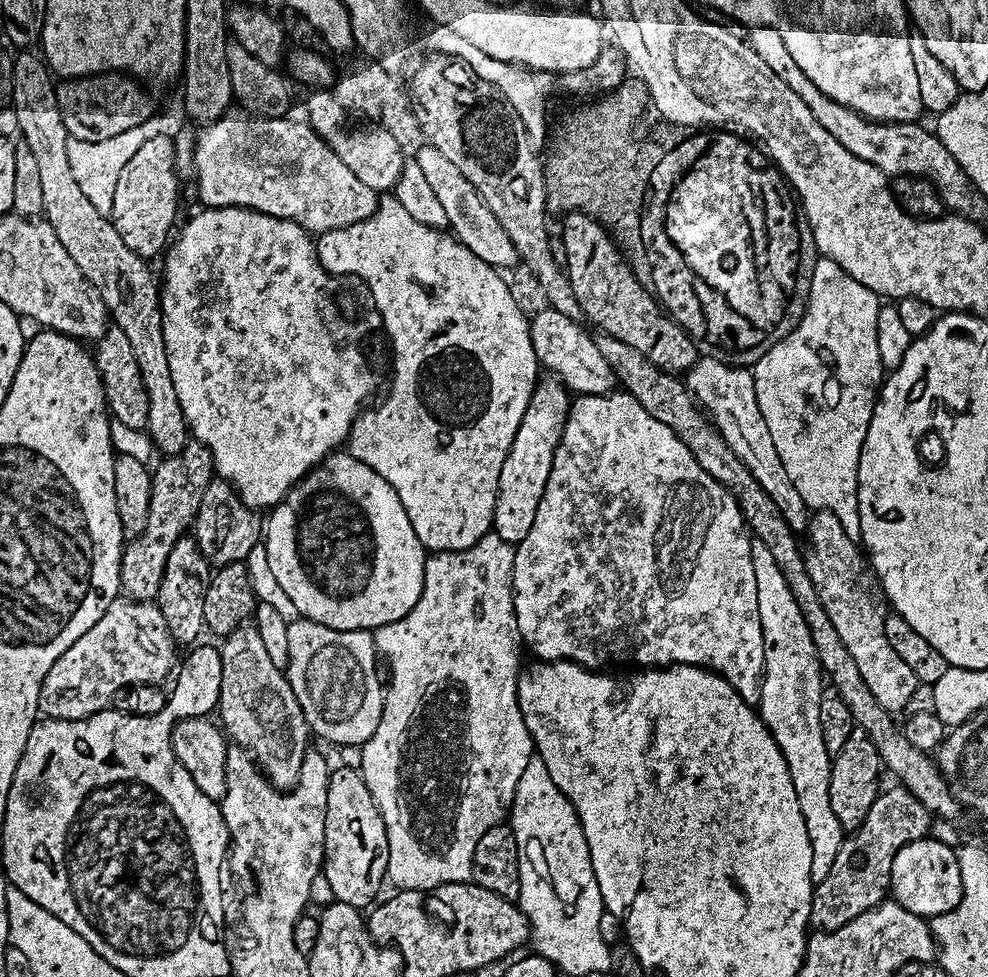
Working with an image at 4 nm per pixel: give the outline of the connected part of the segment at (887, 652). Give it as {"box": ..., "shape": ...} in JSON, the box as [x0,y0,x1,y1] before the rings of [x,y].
{"box":[810,511,919,714],"shape":[[[817,511],[810,520],[811,534],[810,569],[822,606],[878,704],[893,714],[905,711],[919,681],[886,639],[890,605],[881,577],[872,569],[863,547],[842,530],[842,522],[834,514]]]}

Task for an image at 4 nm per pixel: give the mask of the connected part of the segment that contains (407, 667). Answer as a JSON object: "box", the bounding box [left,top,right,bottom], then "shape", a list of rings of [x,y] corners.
{"box":[362,530,534,890],"shape":[[[492,530],[488,535],[484,536],[478,542],[474,542],[474,546],[470,546],[466,550],[458,550],[457,552],[437,552],[429,555],[424,562],[424,589],[418,598],[418,602],[410,610],[410,614],[406,614],[401,620],[390,622],[386,626],[375,629],[374,639],[379,655],[388,659],[388,664],[392,667],[392,685],[389,683],[386,688],[384,698],[384,713],[380,719],[378,730],[370,739],[362,745],[362,752],[368,755],[368,760],[372,764],[368,764],[362,768],[363,775],[366,777],[369,788],[372,789],[372,796],[376,800],[376,804],[380,807],[380,813],[384,819],[386,826],[386,834],[388,835],[388,876],[397,885],[400,890],[427,890],[429,888],[437,888],[440,884],[462,884],[465,883],[472,875],[472,863],[474,862],[474,852],[478,846],[478,840],[482,838],[482,834],[486,834],[486,830],[490,830],[495,824],[501,823],[509,815],[512,800],[516,796],[518,790],[518,782],[522,778],[522,770],[526,770],[526,762],[530,762],[530,758],[534,754],[534,745],[532,736],[528,733],[526,722],[522,716],[520,702],[518,698],[518,684],[520,682],[520,674],[522,665],[520,665],[520,648],[522,652],[522,641],[520,632],[518,631],[518,622],[514,614],[514,598],[512,597],[512,579],[514,578],[514,558],[516,557],[516,549],[513,544],[506,542],[502,538],[498,538],[498,534]]]}

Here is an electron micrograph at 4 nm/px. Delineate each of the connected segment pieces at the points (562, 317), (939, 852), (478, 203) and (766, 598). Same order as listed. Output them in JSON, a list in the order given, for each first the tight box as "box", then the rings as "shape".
[{"box":[530,306,617,396],"shape":[[[544,306],[530,320],[532,345],[537,361],[548,367],[547,371],[555,376],[569,393],[581,396],[606,396],[617,387],[616,375],[612,373],[610,362],[602,358],[602,350],[598,350],[595,339],[587,336],[575,320],[566,318],[566,314],[558,314],[558,310]]]},{"box":[890,838,964,918],"shape":[[[931,838],[915,840],[902,846],[892,863],[890,892],[896,903],[916,916],[935,918],[953,912],[964,893],[957,849]]]},{"box":[414,146,518,270],"shape":[[[427,146],[417,151],[414,159],[418,162],[418,166],[422,166],[422,174],[425,175],[426,182],[430,182],[434,194],[438,194],[438,202],[442,202],[442,210],[446,210],[448,228],[456,239],[466,245],[478,258],[482,258],[482,262],[491,264],[497,270],[505,270],[504,268],[512,268],[518,264],[516,247],[510,240],[510,234],[506,234],[502,222],[498,222],[490,206],[486,206],[486,202],[474,190],[474,186],[470,186],[470,182],[462,178],[458,166],[453,166],[439,150]]]},{"box":[751,537,846,885],"shape":[[[755,537],[751,542],[751,561],[754,563],[758,618],[762,622],[764,639],[764,679],[760,682],[758,711],[774,742],[778,742],[778,750],[782,750],[786,758],[786,766],[794,782],[794,794],[798,794],[798,806],[810,838],[810,874],[813,885],[817,885],[830,874],[830,866],[834,866],[834,858],[838,858],[838,850],[846,839],[844,827],[838,818],[834,818],[834,810],[830,810],[833,757],[828,755],[826,742],[822,742],[818,718],[818,697],[822,691],[820,663],[816,661],[814,642],[802,611],[776,560],[767,545]]]}]

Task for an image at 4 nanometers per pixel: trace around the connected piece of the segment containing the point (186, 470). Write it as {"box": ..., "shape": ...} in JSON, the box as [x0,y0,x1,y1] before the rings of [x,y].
{"box":[120,439,214,601],"shape":[[[189,439],[188,445],[181,450],[178,456],[169,456],[161,459],[161,464],[152,472],[152,493],[150,494],[150,514],[146,526],[140,536],[133,536],[124,545],[124,558],[120,574],[120,587],[125,597],[133,600],[155,601],[160,595],[160,584],[164,580],[170,552],[179,542],[181,536],[185,535],[193,527],[198,506],[202,502],[202,494],[206,486],[214,479],[212,466],[212,455],[201,440]]]}

